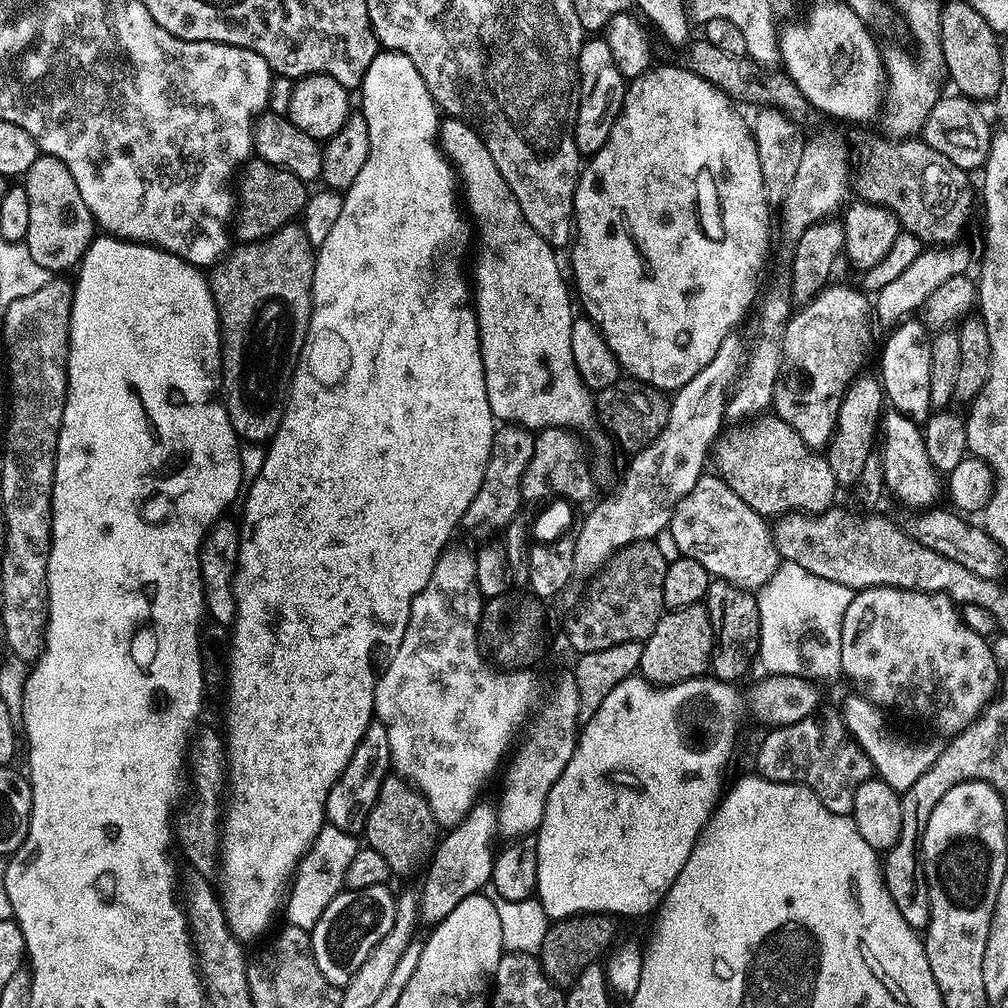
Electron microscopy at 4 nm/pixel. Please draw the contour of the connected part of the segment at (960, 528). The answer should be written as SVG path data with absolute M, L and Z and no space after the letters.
M928 506L923 510L913 511L913 516L908 521L903 521L904 533L914 542L942 554L942 558L950 558L950 562L958 562L958 566L966 566L966 570L974 570L978 578L1000 580L1006 558L1001 554L1000 547L990 538L990 534L980 526L971 528L961 513L940 507Z

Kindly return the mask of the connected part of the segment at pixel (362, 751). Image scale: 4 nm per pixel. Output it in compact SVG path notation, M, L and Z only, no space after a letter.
M373 719L366 726L366 734L362 734L362 742L354 746L350 762L346 762L342 774L336 779L326 798L324 815L327 823L351 834L363 833L366 818L378 798L382 782L390 775L391 768L390 738L386 738L386 726L380 720Z

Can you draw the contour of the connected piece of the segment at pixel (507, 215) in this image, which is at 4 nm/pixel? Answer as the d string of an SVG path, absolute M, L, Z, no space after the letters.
M448 118L443 121L438 138L442 143L445 153L447 153L453 165L455 165L462 175L462 190L463 193L465 190L468 194L468 200L466 196L467 209L470 212L472 210L474 215L480 216L480 228L478 224L478 232L479 235L480 232L484 235L484 249L480 252L480 262L476 266L476 280L474 276L474 307L476 310L476 321L480 327L480 353L482 354L484 377L486 378L486 398L490 398L490 410L493 417L505 425L519 426L529 430L576 426L572 424L580 424L587 416L591 417L593 415L594 400L590 395L590 390L585 387L584 381L581 380L574 366L574 354L570 350L570 330L572 329L572 321L574 319L574 313L572 313L574 296L570 291L570 284L566 276L566 281L564 281L564 276L560 273L560 264L556 261L556 256L558 256L557 249L550 247L542 238L542 234L538 234L538 230L534 230L534 226L530 226L530 222L526 222L526 218L522 214L522 210L518 206L518 202L514 198L510 186L506 182L506 178L502 178L502 170L498 170L498 166L494 166L494 158L490 158L490 150L486 150L484 140L480 137L477 129L473 128L471 124L464 123L463 120Z

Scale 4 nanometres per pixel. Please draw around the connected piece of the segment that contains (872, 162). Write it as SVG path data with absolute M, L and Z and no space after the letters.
M864 136L856 144L856 170L850 176L850 184L861 201L866 204L880 206L896 215L896 221L900 223L901 229L910 234L914 234L924 246L952 246L957 243L955 241L964 232L964 227L968 224L968 219L972 216L972 180L967 171L958 166L954 166L954 162L950 162L950 158L946 158L946 154L938 154L938 150L931 148L923 138L895 138L896 140L883 140L880 136Z

